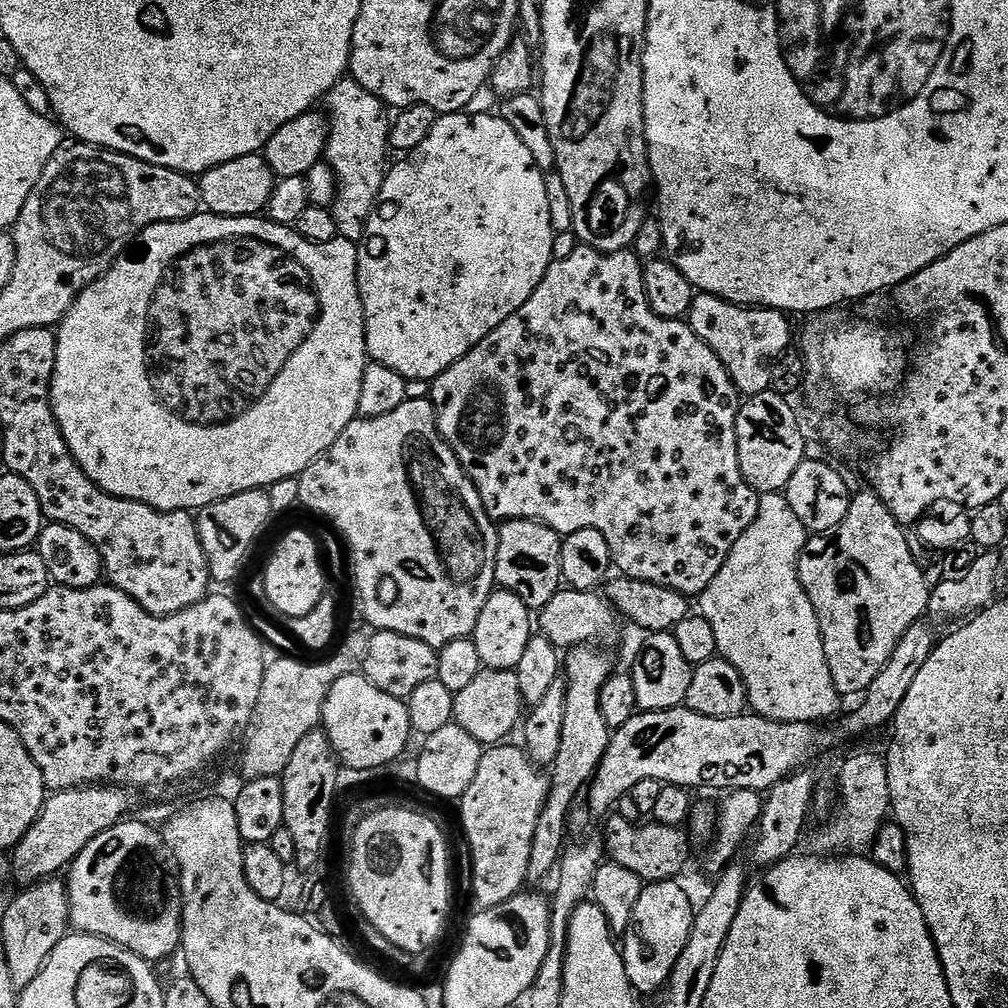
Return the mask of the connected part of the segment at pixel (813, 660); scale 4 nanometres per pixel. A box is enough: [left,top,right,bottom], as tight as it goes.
[698,492,838,724]

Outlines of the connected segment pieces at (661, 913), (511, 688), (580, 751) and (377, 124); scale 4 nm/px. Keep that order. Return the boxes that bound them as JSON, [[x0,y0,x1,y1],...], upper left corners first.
[[620,880,695,996],[452,668,526,746],[528,646,613,880],[326,78,390,241]]

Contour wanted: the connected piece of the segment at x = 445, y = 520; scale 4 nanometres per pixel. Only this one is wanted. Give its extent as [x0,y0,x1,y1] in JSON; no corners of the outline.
[300,399,498,649]

